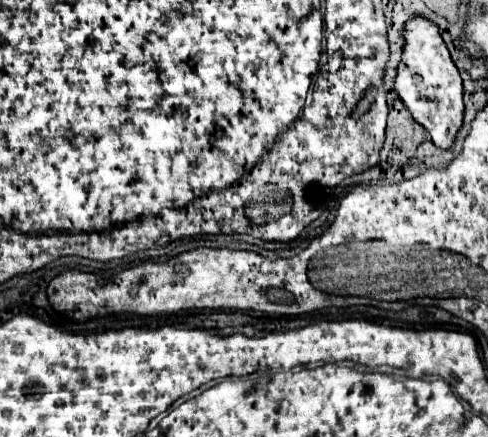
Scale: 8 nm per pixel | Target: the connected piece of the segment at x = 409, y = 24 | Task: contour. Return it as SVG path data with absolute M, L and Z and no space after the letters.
M412 17L406 21L404 31L402 59L396 67L394 91L412 113L412 117L430 133L432 141L440 149L448 149L456 139L456 133L462 125L464 103L462 103L462 79L456 65L450 59L450 53L440 37L438 25L428 17Z

